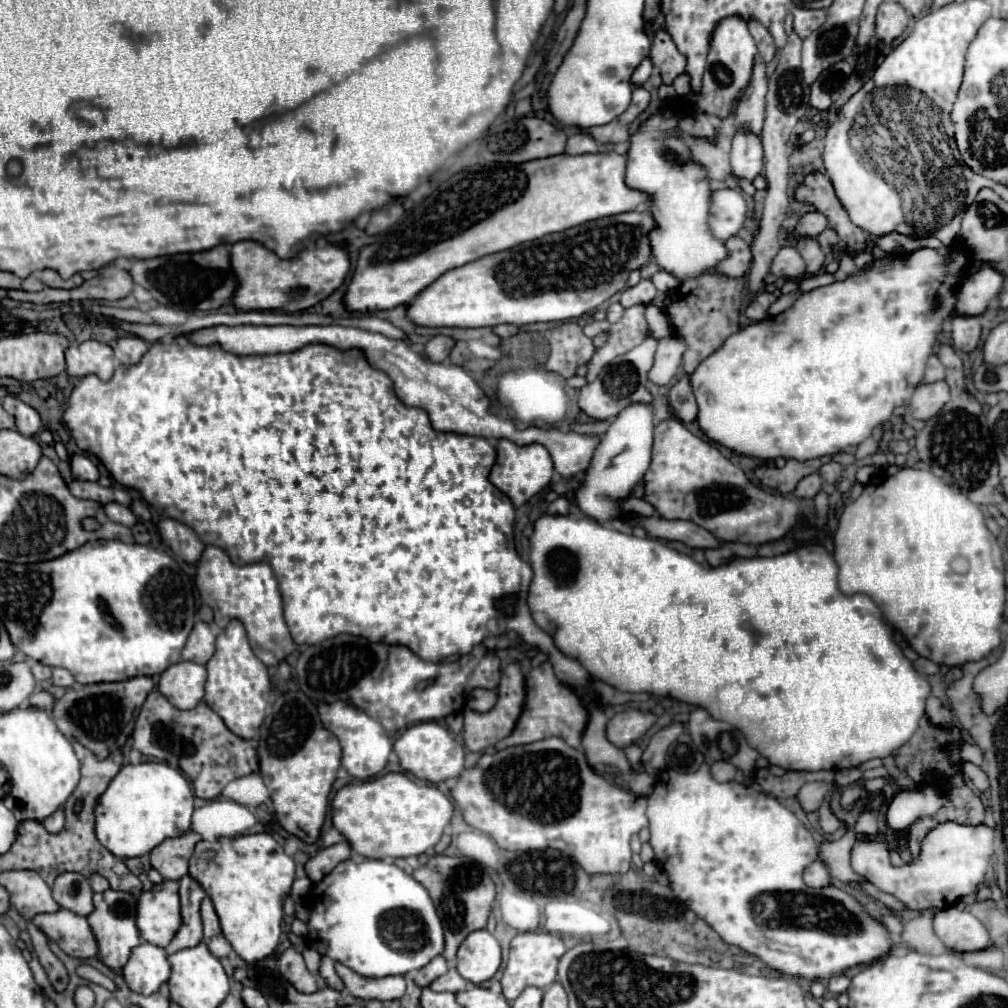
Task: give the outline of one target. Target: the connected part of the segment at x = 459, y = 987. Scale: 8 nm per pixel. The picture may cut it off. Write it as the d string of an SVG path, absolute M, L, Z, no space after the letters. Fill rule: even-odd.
M451 967L445 975L437 977L437 979L429 985L429 989L433 989L433 991L451 991L451 993L459 993L459 991L463 991L465 987L467 987L467 981L457 973L455 967Z

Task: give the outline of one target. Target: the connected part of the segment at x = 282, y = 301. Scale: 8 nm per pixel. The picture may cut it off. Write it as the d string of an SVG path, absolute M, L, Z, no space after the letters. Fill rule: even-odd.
M239 241L231 245L231 265L237 275L237 297L235 307L241 311L271 311L279 309L285 313L305 311L335 289L339 289L349 275L351 259L345 245L325 245L321 249L305 249L293 259L279 259L273 251L265 249L257 241Z

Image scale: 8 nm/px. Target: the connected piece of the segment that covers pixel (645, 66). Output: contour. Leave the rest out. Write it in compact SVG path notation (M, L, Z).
M645 57L645 61L637 67L637 73L633 73L633 85L643 85L649 79L651 69L653 69L653 65L651 65L649 57Z

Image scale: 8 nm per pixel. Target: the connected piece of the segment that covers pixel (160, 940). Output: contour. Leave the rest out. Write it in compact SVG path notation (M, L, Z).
M163 881L153 885L153 889L141 893L137 903L137 927L141 929L141 937L153 945L167 947L171 939L181 929L181 899L179 899L179 883Z

